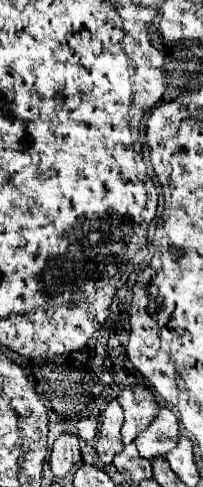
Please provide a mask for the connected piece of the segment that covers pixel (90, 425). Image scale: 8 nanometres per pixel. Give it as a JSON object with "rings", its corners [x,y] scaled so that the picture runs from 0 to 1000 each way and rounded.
{"rings":[[[507,846],[498,854],[478,858],[448,858],[448,854],[399,854],[374,862],[374,875],[384,885],[384,895],[399,903],[458,903],[483,889],[483,879],[507,864]]]}

